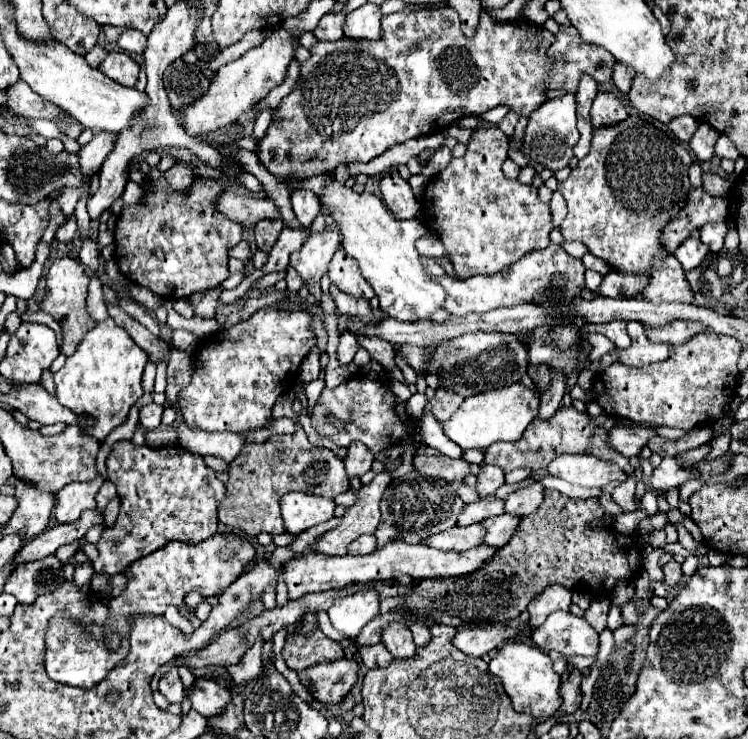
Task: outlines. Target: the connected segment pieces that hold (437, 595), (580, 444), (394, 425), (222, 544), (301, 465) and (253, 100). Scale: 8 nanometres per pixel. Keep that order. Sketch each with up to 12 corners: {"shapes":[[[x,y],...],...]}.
{"shapes":[[[545,490],[477,574],[427,578],[393,622],[505,624],[549,584],[609,596],[639,540],[587,522],[597,498]],[[561,406],[517,442],[495,442],[485,464],[543,470],[559,454],[593,454],[631,476],[603,426]],[[353,376],[323,388],[313,424],[337,446],[375,454],[407,426],[397,396]],[[235,534],[169,542],[123,572],[109,630],[221,594],[255,548]],[[303,430],[245,444],[219,522],[283,534],[287,492],[349,490],[343,460]],[[285,28],[217,70],[179,110],[189,136],[215,132],[283,82],[297,40]]]}

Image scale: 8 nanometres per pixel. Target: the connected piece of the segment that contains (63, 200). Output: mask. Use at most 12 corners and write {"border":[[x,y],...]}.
{"border":[[65,188],[57,198],[65,216],[71,216],[81,194],[89,194],[89,188]]}

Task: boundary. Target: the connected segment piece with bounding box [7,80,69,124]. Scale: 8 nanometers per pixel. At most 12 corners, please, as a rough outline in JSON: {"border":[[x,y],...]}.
{"border":[[25,82],[7,88],[7,108],[25,118],[69,122],[69,114],[33,94]]}

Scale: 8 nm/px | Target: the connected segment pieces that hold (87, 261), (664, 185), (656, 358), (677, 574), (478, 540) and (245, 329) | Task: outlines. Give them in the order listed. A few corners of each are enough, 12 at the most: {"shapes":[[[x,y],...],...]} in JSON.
{"shapes":[[[87,238],[79,250],[79,262],[91,270],[99,266],[99,246]],[[629,116],[559,184],[561,232],[643,298],[693,302],[663,228],[689,152]],[[627,322],[631,346],[609,356],[627,366],[669,358],[669,346],[649,342],[639,322]],[[669,562],[663,566],[665,582],[679,586],[681,564]],[[453,526],[431,548],[465,552],[483,544],[485,526]],[[263,308],[199,346],[185,424],[271,418],[317,344],[305,310]]]}

